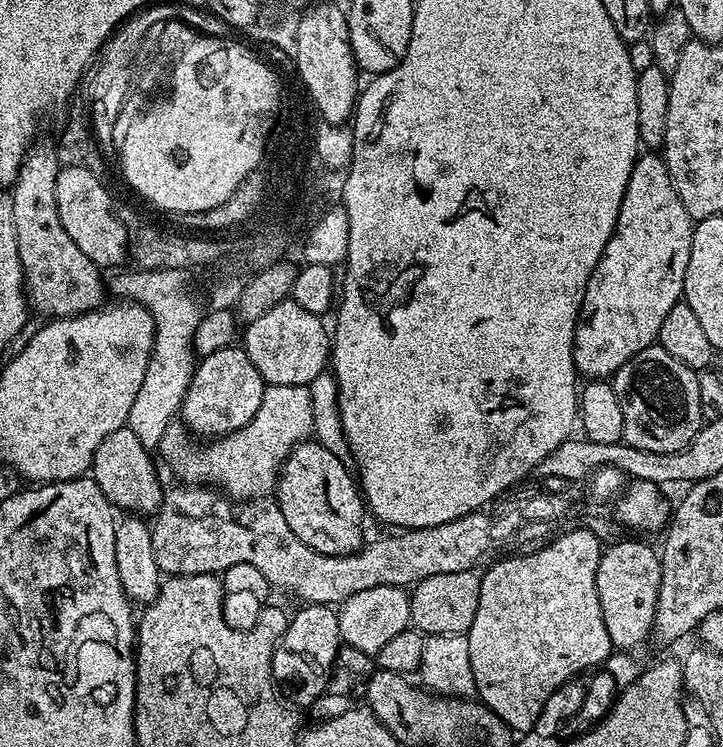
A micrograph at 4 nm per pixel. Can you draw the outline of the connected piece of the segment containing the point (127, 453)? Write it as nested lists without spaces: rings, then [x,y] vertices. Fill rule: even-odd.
[[[119,428],[114,430],[94,450],[90,469],[90,479],[96,483],[101,497],[116,508],[125,508],[128,514],[154,514],[164,501],[165,485],[160,485],[160,476],[156,473],[156,464],[152,461],[153,453],[142,446],[132,430]]]

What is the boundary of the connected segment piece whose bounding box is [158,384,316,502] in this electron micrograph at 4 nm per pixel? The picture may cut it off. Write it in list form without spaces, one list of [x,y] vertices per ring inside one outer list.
[[[269,384],[264,390],[262,406],[258,406],[258,414],[254,414],[246,426],[229,436],[212,438],[207,442],[194,438],[183,423],[170,423],[161,438],[158,452],[164,455],[173,474],[180,479],[177,481],[185,485],[211,486],[236,502],[267,497],[275,489],[284,460],[299,444],[313,435],[312,423],[316,420],[316,412],[312,409],[312,390],[306,384]]]

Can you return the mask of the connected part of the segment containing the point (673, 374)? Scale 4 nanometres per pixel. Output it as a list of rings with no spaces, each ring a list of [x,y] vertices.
[[[659,342],[634,354],[630,362],[626,362],[615,372],[610,383],[618,394],[618,402],[622,402],[623,443],[634,446],[638,450],[681,452],[698,435],[705,423],[702,406],[698,402],[698,373],[690,366],[678,362],[674,354],[666,354],[666,350],[662,350]]]

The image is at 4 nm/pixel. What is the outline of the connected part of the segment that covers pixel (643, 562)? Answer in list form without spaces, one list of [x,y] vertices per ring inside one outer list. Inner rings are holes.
[[[621,538],[609,543],[600,553],[596,585],[598,602],[602,606],[602,622],[606,622],[606,634],[616,650],[636,650],[636,647],[654,632],[658,586],[662,582],[662,570],[657,549],[640,540]]]

